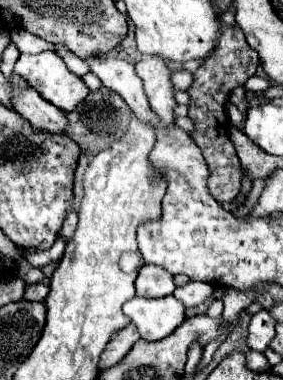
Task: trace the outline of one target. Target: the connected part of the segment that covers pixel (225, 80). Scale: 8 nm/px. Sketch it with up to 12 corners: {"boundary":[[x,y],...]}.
{"boundary":[[239,27],[187,89],[193,141],[223,203],[241,191],[229,139],[229,93],[255,75],[259,55]]}

